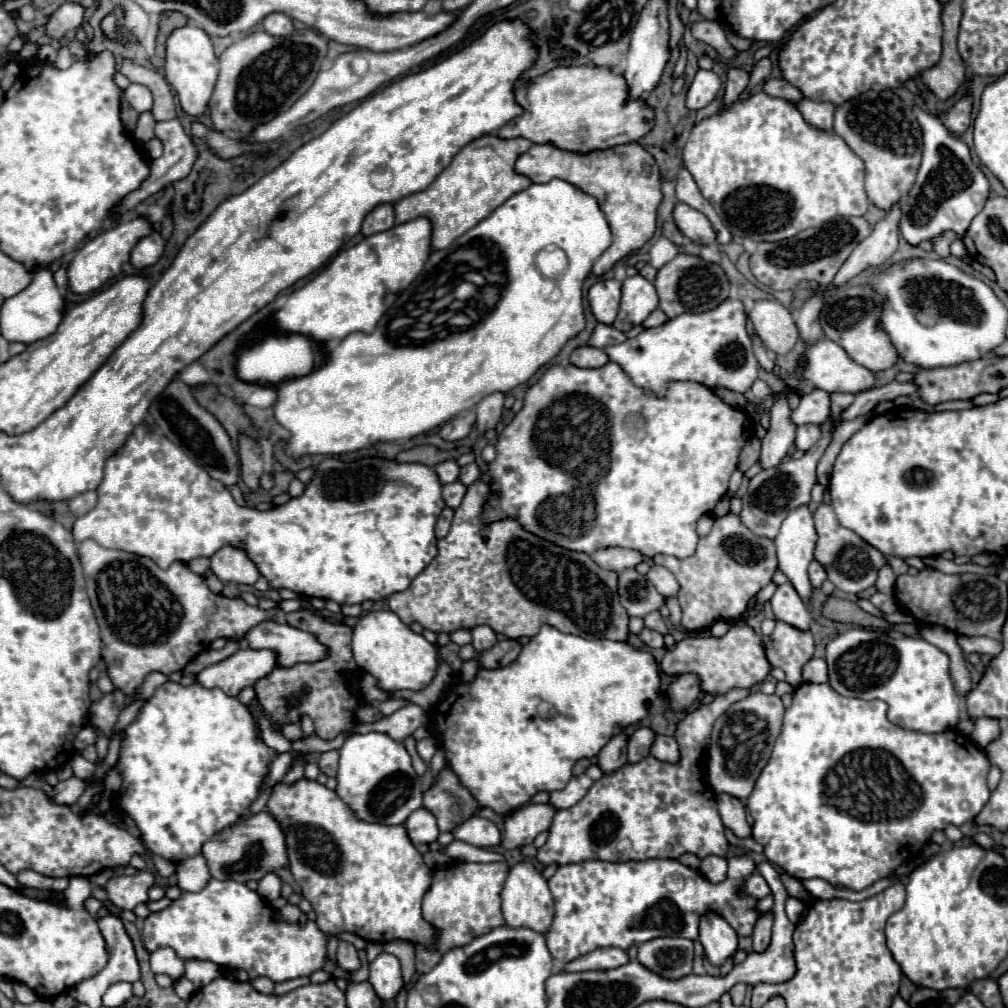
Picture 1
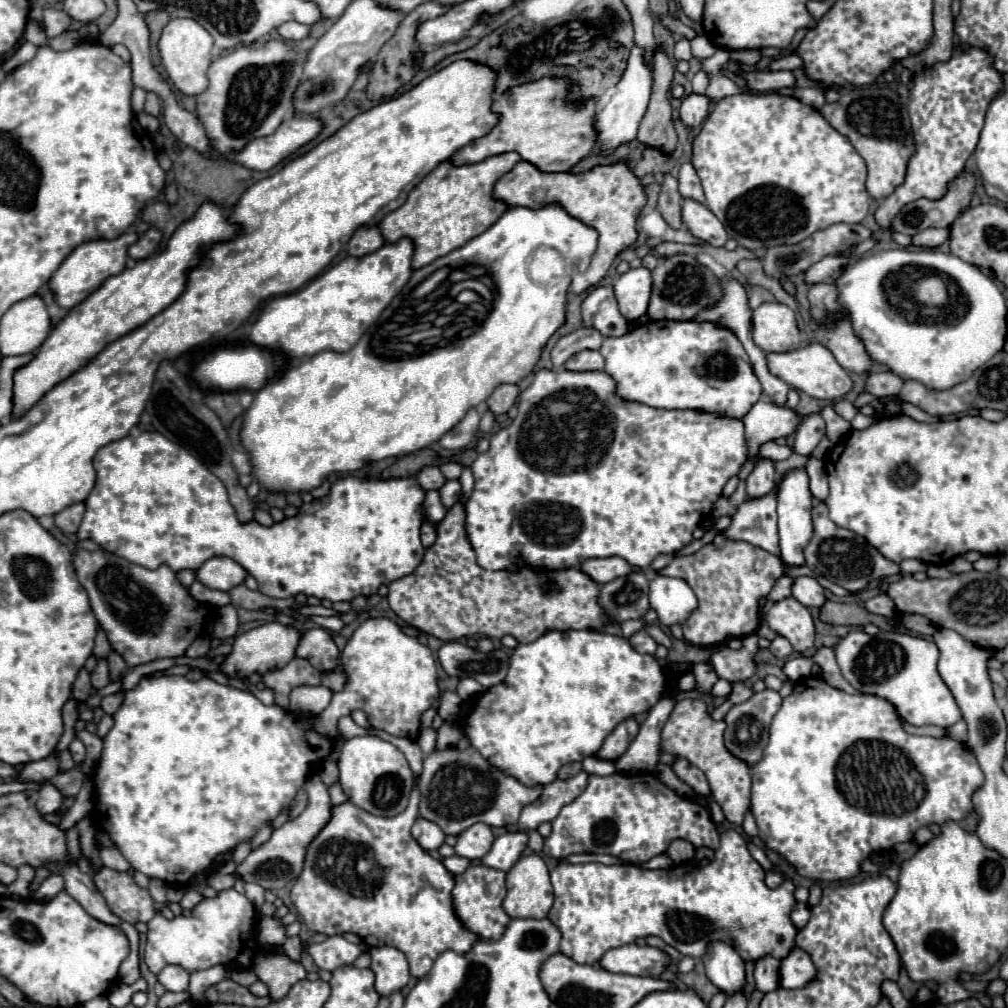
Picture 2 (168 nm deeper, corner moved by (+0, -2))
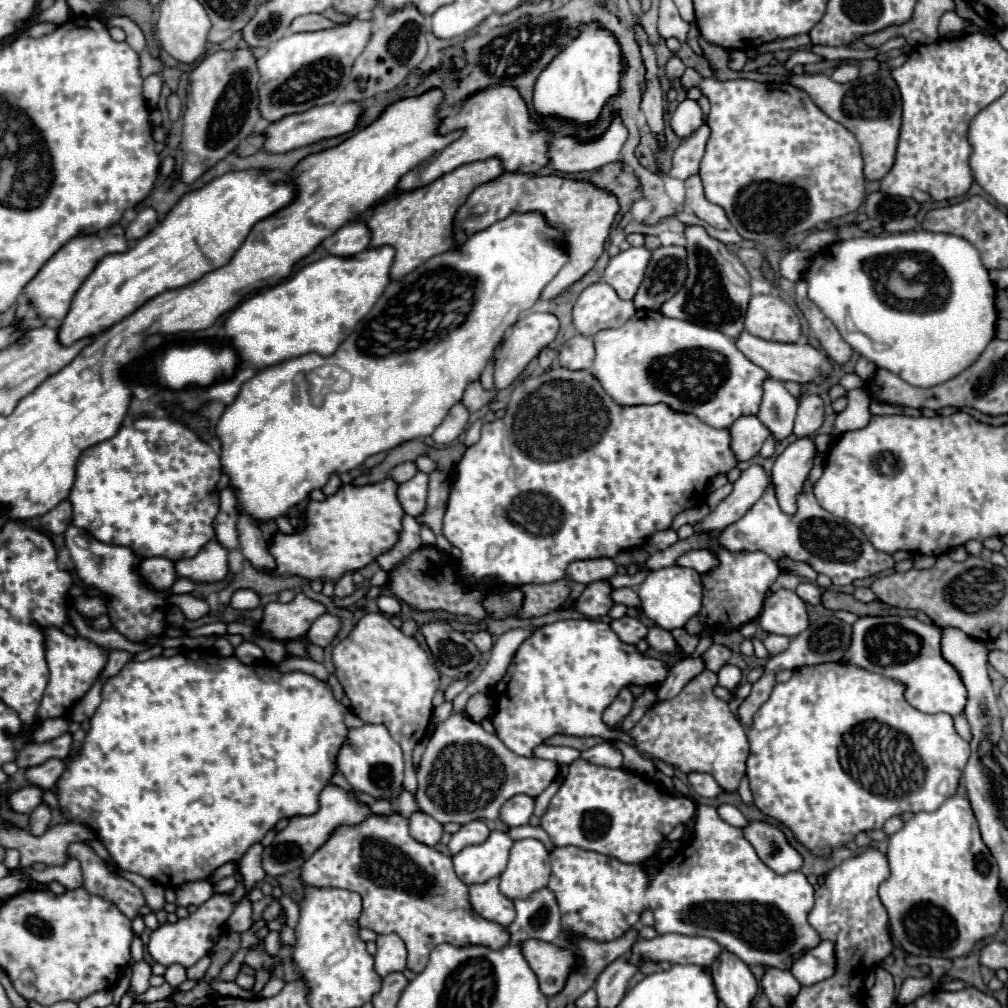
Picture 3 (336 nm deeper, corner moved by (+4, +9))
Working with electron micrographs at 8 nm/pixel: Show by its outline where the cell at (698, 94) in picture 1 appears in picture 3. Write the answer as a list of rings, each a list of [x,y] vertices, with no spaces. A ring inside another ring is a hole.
[[[683,100],[671,116],[671,128],[681,140],[695,134],[703,122],[703,112],[693,100]]]

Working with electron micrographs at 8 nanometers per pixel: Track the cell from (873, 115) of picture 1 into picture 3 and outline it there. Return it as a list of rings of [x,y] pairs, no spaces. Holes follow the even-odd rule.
[[[877,72],[871,76],[857,78],[847,84],[837,84],[825,74],[803,74],[791,76],[791,84],[805,90],[811,100],[833,120],[849,128],[857,142],[861,144],[863,154],[863,174],[867,180],[881,180],[895,160],[897,138],[901,128],[901,94],[897,82],[889,72]]]

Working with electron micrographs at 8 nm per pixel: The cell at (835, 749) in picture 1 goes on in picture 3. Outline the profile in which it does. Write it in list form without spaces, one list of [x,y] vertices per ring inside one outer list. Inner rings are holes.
[[[845,662],[803,666],[793,672],[791,680],[787,680],[783,684],[775,684],[769,700],[765,704],[761,704],[761,708],[755,712],[751,730],[747,730],[747,738],[751,744],[751,754],[747,760],[747,776],[751,782],[751,792],[753,792],[753,800],[755,800],[757,808],[761,812],[765,812],[767,816],[789,826],[793,830],[793,834],[797,836],[797,840],[817,854],[827,854],[829,850],[851,842],[857,832],[883,828],[885,820],[891,816],[899,816],[903,812],[921,812],[921,810],[933,812],[933,810],[937,810],[945,798],[949,798],[949,796],[953,796],[953,792],[957,792],[961,772],[969,760],[969,744],[955,732],[953,718],[949,714],[943,714],[943,712],[923,714],[923,712],[915,710],[905,700],[903,694],[905,694],[905,684],[895,682],[881,674],[869,672],[855,664],[845,664]]]

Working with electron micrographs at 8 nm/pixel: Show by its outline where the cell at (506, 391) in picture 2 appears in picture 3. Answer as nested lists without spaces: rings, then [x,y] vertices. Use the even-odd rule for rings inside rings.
[[[529,312],[521,316],[505,334],[505,342],[499,350],[497,362],[495,362],[495,388],[503,390],[515,382],[515,378],[527,368],[527,364],[543,350],[547,348],[559,330],[559,320],[551,312]]]

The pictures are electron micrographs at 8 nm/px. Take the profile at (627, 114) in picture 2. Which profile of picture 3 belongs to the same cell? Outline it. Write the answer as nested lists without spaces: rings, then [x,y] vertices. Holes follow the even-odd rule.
[[[615,116],[609,130],[595,142],[579,142],[575,138],[551,138],[547,148],[547,160],[553,170],[563,174],[591,172],[609,162],[621,160],[621,146],[627,140],[627,128],[621,118]]]

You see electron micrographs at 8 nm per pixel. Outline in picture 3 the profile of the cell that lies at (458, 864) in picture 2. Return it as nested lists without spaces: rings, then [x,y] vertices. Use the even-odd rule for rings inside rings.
[[[491,832],[487,842],[467,846],[453,856],[453,866],[463,884],[483,884],[505,870],[513,840],[505,832]]]

